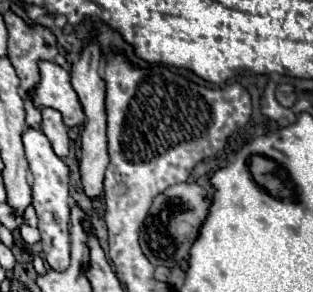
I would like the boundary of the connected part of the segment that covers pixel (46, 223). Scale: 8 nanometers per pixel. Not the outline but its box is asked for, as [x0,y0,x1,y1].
[22,128,70,270]

